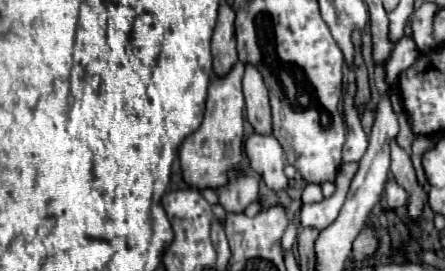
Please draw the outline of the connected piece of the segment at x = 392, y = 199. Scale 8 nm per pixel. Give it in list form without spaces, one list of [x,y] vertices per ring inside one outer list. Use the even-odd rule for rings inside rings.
[[[394,179],[386,183],[386,201],[391,209],[406,205],[408,203],[408,193],[406,189],[402,189]]]

